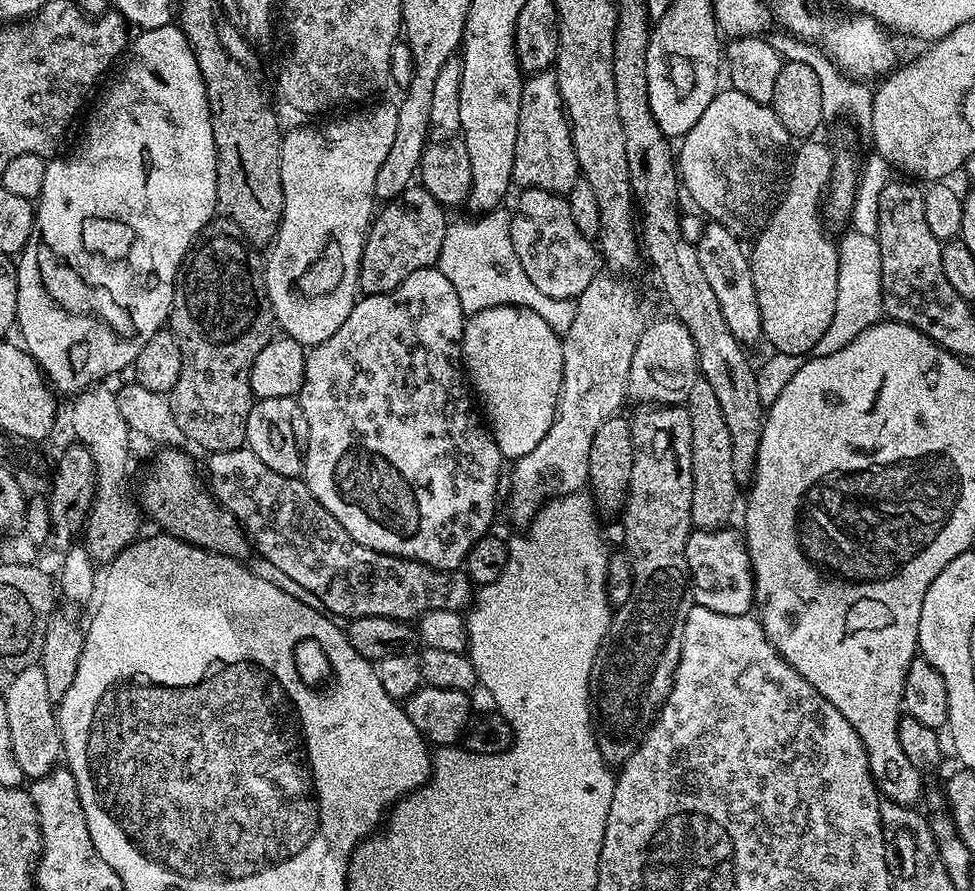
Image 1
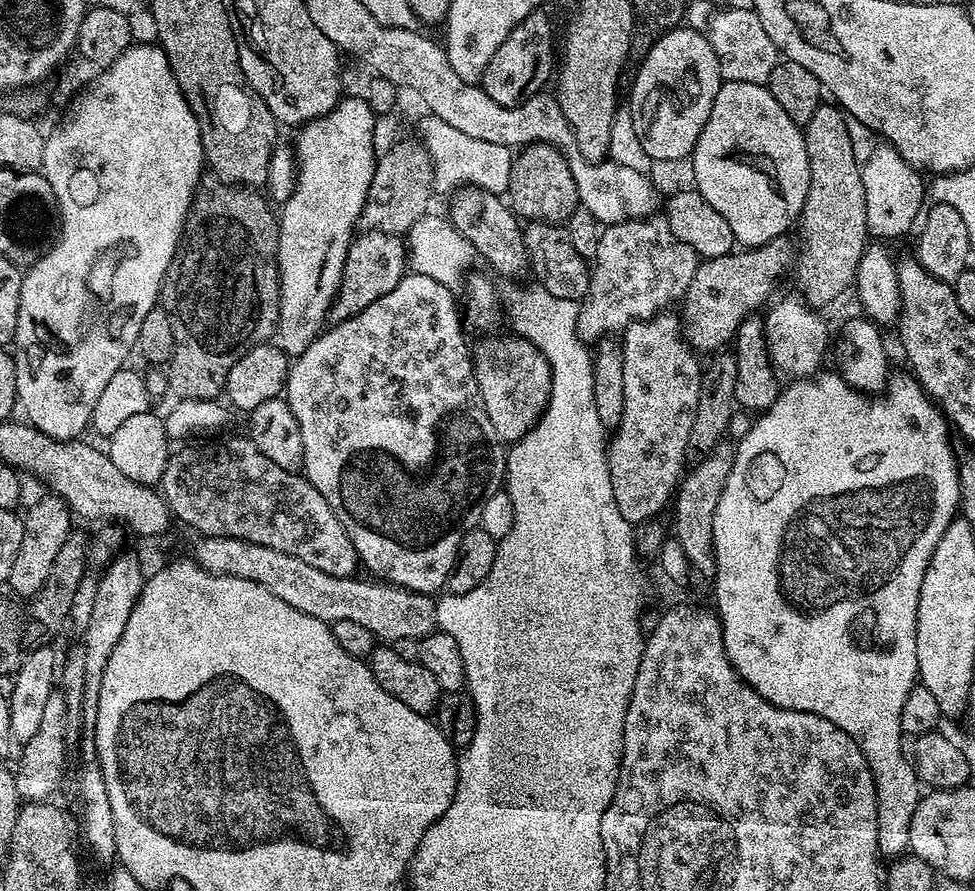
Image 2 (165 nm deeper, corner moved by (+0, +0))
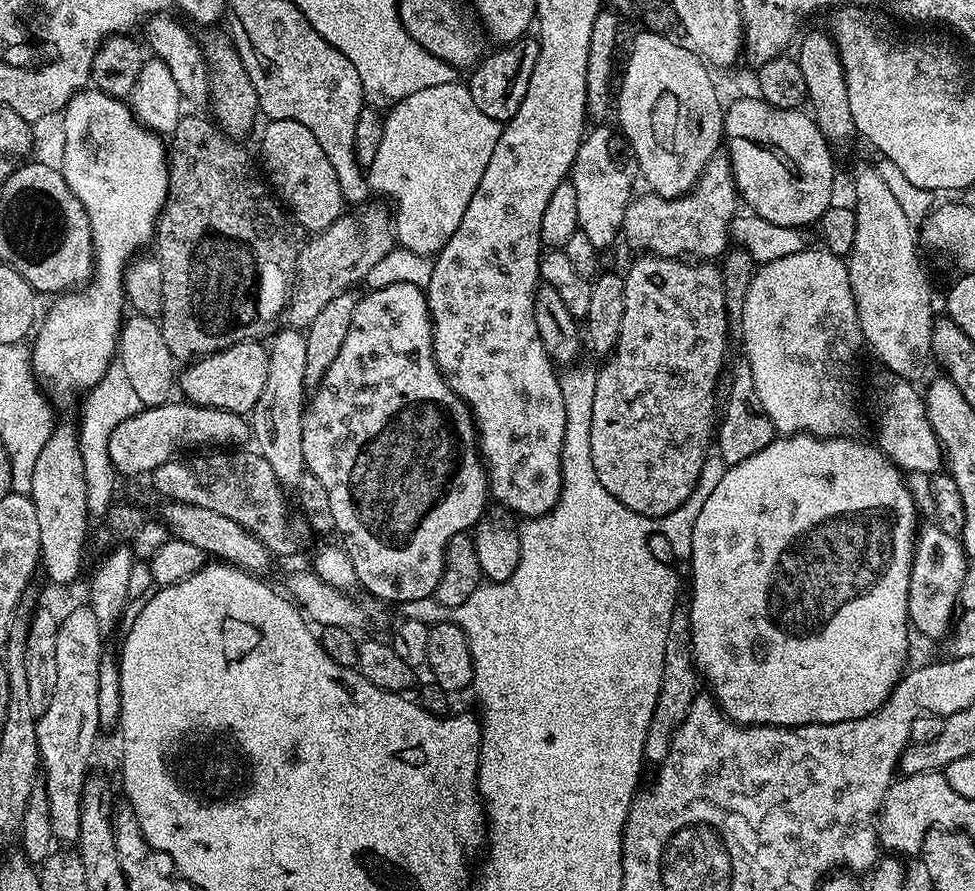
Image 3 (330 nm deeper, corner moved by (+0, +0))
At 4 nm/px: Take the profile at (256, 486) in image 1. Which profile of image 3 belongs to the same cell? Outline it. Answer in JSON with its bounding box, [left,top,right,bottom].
[150,450,296,554]

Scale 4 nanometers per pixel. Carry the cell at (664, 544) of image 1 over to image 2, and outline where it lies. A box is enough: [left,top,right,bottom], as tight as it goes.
[606,314,702,526]

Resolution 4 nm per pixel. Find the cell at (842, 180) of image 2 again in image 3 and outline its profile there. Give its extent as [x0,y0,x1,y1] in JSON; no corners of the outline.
[798,31,858,148]

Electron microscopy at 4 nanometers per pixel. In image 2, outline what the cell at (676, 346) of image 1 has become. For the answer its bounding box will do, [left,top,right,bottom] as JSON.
[682,235,794,354]

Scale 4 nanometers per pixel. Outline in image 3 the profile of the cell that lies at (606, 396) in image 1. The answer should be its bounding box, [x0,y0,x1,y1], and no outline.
[622,150,738,262]

